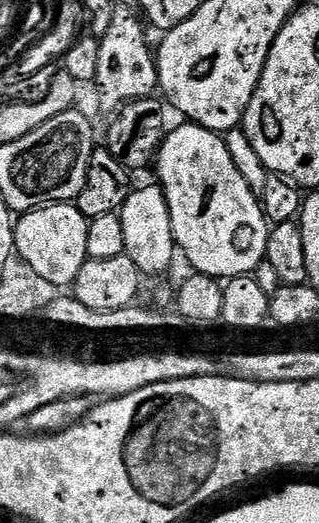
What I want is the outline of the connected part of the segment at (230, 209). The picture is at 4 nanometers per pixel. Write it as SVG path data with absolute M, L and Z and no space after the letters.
M194 124L183 125L187 126L179 126L166 135L157 155L157 182L167 195L175 245L182 257L183 254L187 257L192 271L208 274L210 278L230 280L254 275L267 256L269 219L264 207L249 184L245 184L245 176L237 172L237 164L233 164L233 156L229 156L226 141L214 130Z

